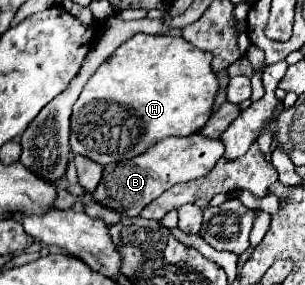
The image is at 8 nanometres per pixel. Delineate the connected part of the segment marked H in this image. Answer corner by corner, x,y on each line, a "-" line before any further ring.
144,33
134,35
96,69
96,73
82,89
78,101
74,103
70,127
72,151
100,165
108,165
122,161
124,157
132,159
166,137
186,137
196,133
212,115
212,105
218,93
218,79
210,67
210,61
212,53
204,53
192,47
182,37

